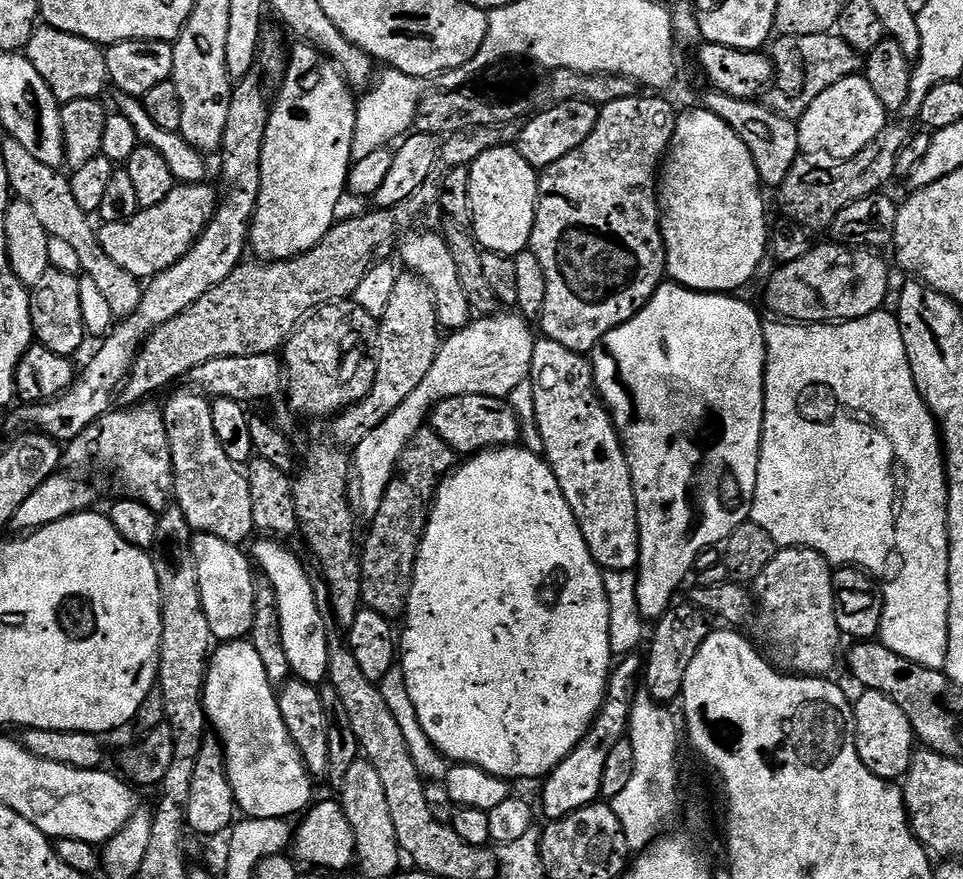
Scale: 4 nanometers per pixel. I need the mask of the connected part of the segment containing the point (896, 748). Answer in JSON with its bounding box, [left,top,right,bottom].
[854,690,914,782]

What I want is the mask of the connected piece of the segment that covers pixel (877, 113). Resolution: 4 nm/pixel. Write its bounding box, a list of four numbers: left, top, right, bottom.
[798,75,890,160]

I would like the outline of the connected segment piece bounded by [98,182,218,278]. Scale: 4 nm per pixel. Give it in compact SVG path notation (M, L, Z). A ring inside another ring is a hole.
M201 182L199 184L180 184L173 187L170 194L166 194L166 198L162 198L162 202L158 202L158 206L150 206L149 208L140 208L134 218L130 218L126 222L114 222L113 224L101 223L98 228L98 235L102 250L105 251L111 262L116 263L122 270L128 272L130 275L137 278L151 278L158 275L160 272L165 272L170 266L174 266L190 249L196 244L196 239L204 232L204 228L212 220L212 215L216 212L216 205L218 203L218 192L208 185L208 182Z

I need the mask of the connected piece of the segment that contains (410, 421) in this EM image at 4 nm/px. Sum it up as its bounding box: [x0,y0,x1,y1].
[352,315,537,518]

